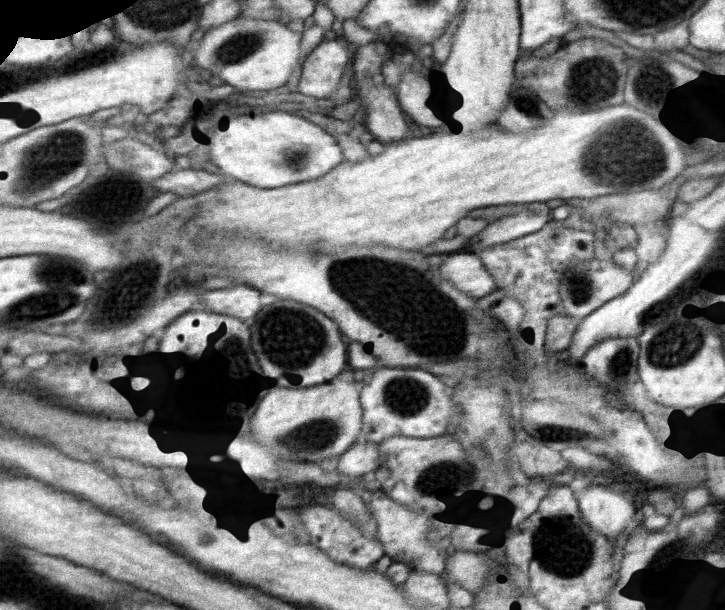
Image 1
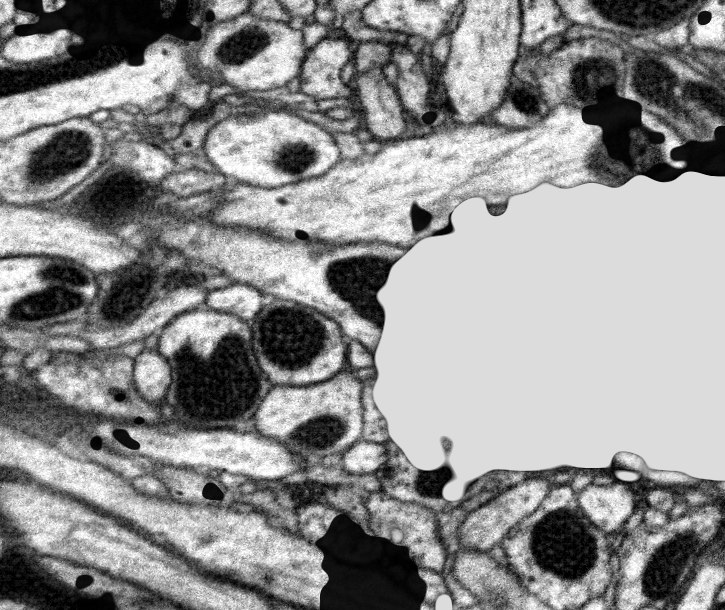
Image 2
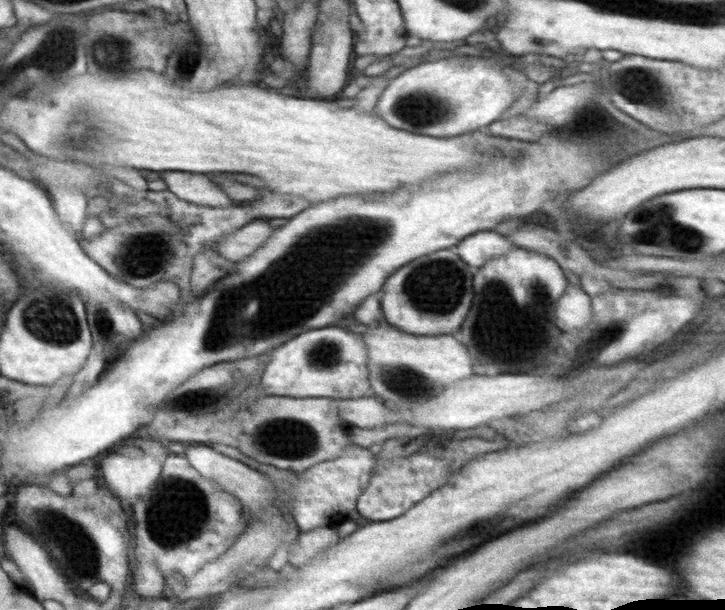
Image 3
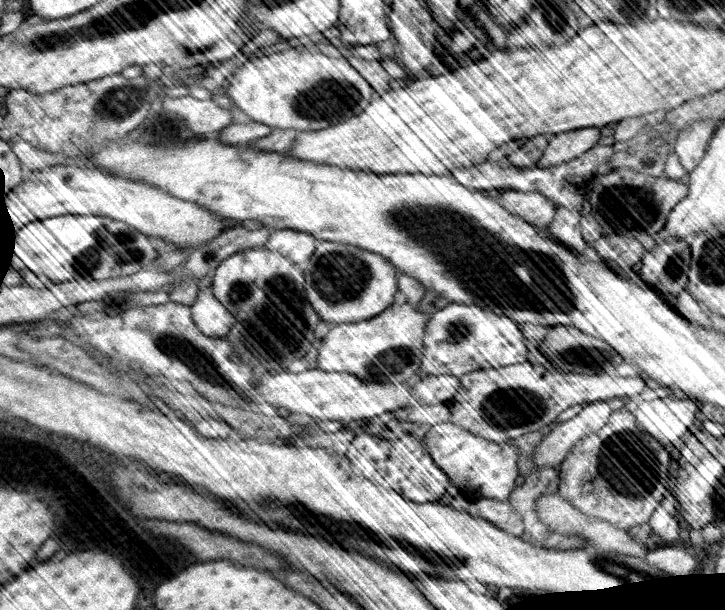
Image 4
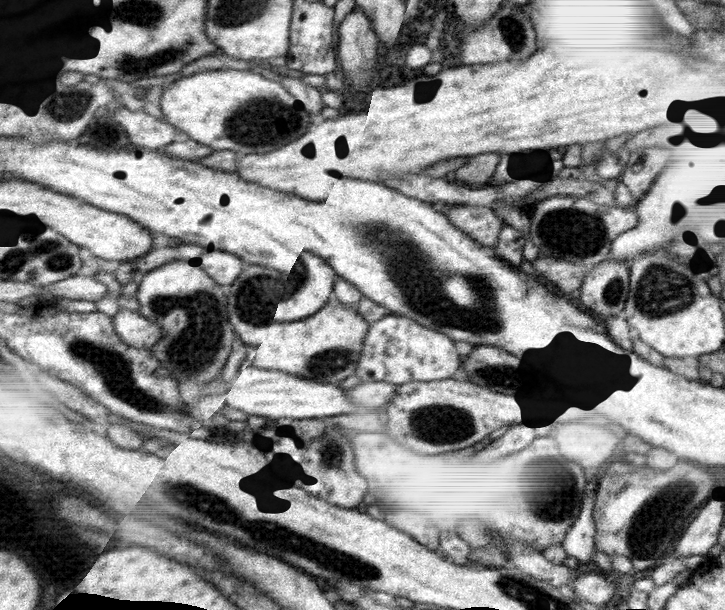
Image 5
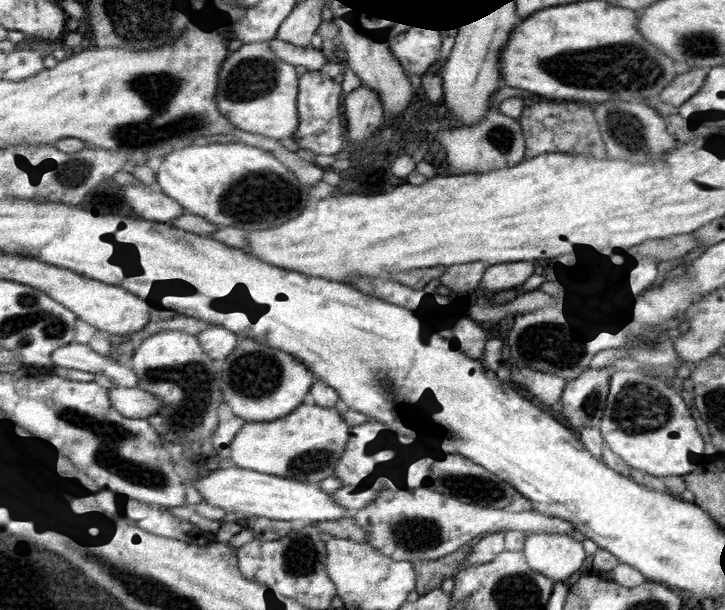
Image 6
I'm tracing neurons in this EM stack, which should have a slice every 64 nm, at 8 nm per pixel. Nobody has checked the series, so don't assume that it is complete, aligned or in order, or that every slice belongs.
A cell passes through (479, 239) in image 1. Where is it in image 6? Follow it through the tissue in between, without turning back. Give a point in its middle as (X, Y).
(503, 276)

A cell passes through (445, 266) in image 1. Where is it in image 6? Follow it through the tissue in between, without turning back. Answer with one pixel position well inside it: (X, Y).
(471, 339)

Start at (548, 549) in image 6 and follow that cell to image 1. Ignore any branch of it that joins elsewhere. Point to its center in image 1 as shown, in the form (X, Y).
(608, 511)

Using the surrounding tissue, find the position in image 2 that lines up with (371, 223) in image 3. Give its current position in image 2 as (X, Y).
(350, 267)

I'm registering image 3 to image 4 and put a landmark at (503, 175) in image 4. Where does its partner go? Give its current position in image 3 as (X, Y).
(260, 206)

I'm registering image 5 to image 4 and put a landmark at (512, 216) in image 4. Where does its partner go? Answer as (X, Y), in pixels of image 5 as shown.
(454, 233)

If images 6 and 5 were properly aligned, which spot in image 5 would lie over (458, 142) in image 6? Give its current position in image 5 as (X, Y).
(470, 31)

